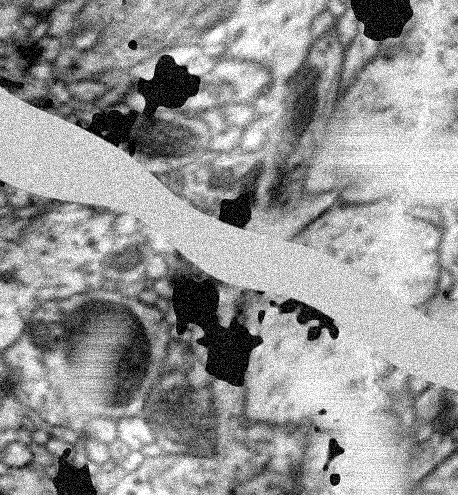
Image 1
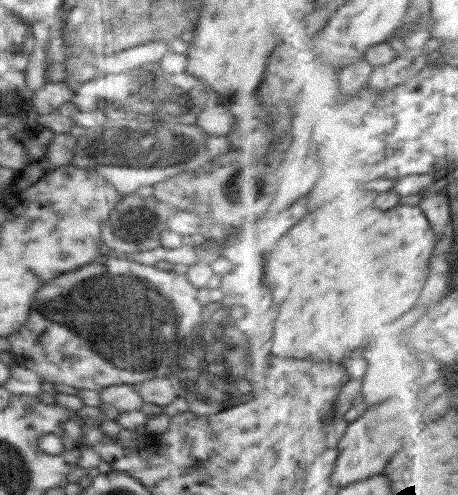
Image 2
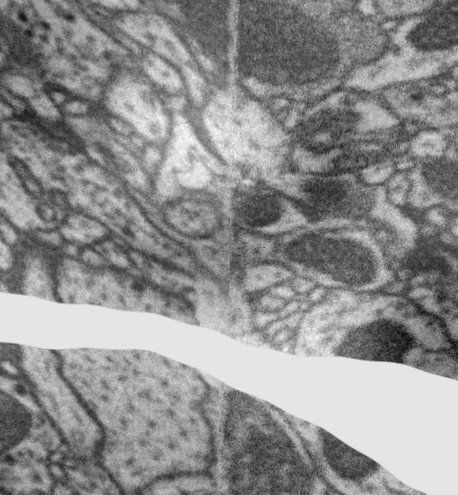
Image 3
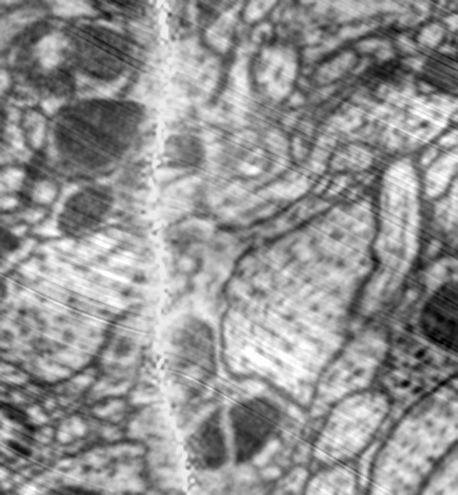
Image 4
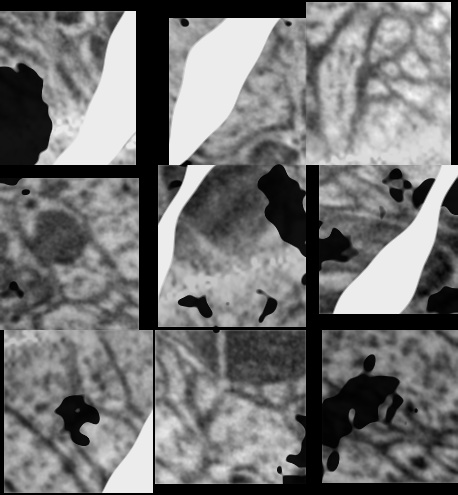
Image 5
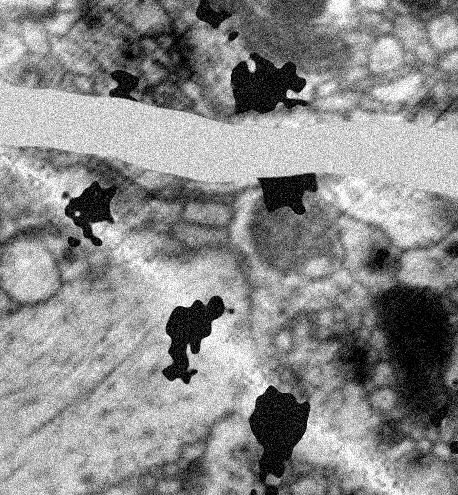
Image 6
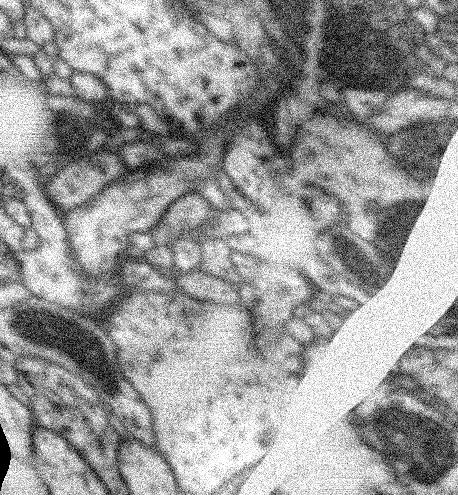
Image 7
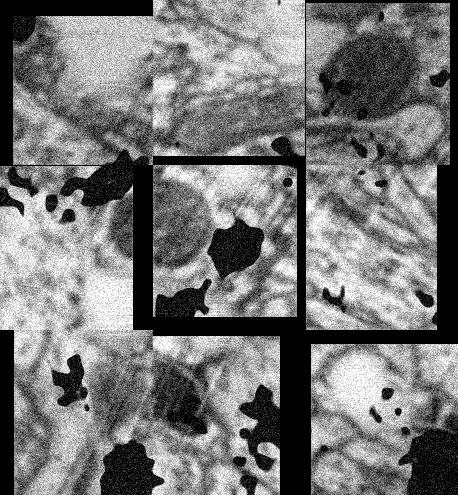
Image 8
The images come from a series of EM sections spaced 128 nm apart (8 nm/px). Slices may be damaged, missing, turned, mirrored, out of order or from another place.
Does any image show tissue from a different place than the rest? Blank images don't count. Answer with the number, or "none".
6

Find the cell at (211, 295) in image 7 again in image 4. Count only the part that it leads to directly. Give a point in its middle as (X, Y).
(303, 210)

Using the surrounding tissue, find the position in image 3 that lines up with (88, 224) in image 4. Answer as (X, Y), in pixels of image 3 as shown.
(352, 278)

